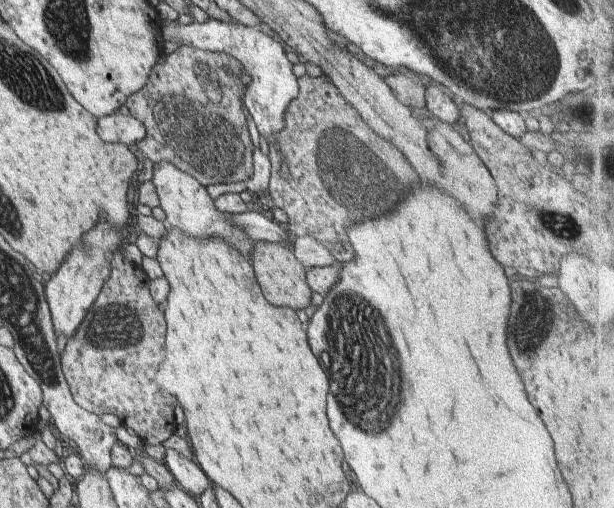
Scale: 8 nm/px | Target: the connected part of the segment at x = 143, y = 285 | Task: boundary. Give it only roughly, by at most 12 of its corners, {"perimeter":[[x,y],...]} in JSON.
{"perimeter":[[114,253],[60,354],[73,398],[143,444],[175,432],[165,320]]}

